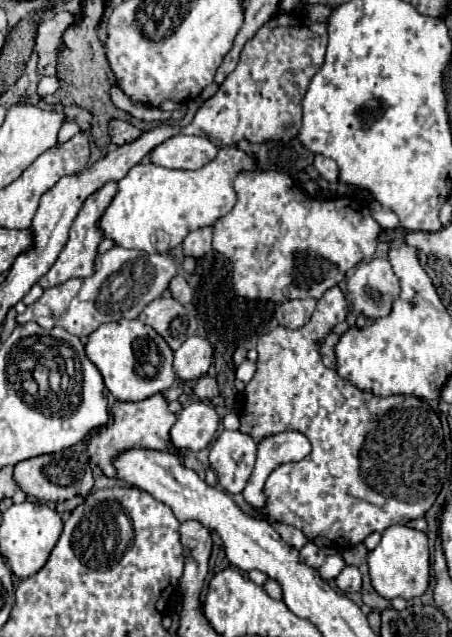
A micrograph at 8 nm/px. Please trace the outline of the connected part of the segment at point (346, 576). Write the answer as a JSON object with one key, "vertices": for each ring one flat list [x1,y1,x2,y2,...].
{"vertices":[[347,565,335,579,337,587,343,591,343,593,357,593,361,591,361,573,357,567,351,567]]}

